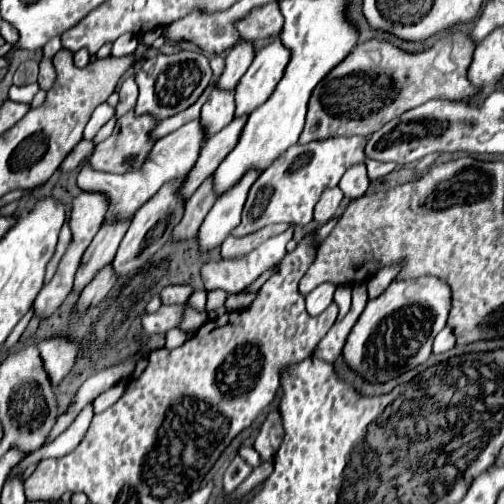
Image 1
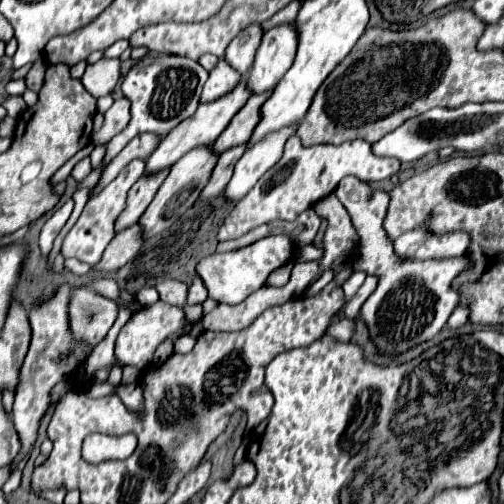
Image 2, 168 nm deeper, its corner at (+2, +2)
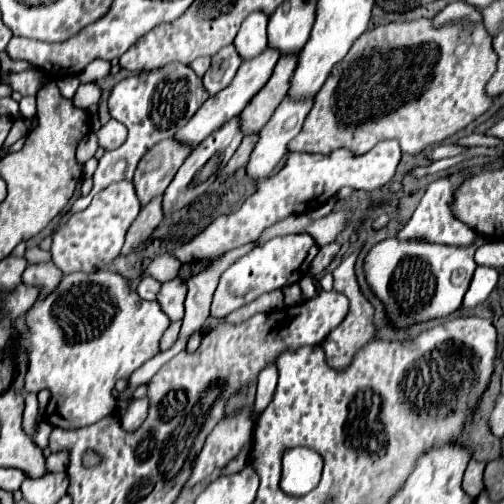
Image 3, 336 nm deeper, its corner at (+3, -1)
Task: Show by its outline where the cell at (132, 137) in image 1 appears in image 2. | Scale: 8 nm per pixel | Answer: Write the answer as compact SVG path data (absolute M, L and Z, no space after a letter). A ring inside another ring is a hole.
M133 159L97 197L91 197L81 213L81 217L77 219L77 223L71 227L71 231L65 235L63 245L61 245L61 255L67 257L75 257L83 263L89 263L91 267L95 267L101 261L101 255L105 251L105 247L111 243L111 239L115 237L115 229L113 223L117 221L117 215L121 215L121 209L125 209L125 199L129 189L133 187L133 183L145 173L145 161L141 159Z

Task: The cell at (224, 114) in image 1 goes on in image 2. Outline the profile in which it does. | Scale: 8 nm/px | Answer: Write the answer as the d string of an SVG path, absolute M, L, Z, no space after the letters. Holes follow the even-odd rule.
M219 59L217 65L209 71L209 79L207 79L205 87L203 87L201 101L207 103L207 101L213 101L213 99L223 97L223 95L229 93L239 81L241 81L241 75L239 75L225 59Z

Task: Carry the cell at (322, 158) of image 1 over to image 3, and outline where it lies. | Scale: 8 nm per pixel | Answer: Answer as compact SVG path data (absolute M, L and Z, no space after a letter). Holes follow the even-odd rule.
M396 140L380 142L366 154L354 154L344 148L334 150L332 154L290 152L286 164L276 174L268 176L266 180L260 180L256 184L256 192L244 200L238 212L216 218L216 222L212 222L208 230L200 232L192 242L180 246L180 250L176 250L176 258L180 262L218 258L220 254L232 248L256 240L260 232L274 222L320 208L324 202L336 196L338 190L344 186L352 186L356 190L376 190L394 178L398 162L400 162L400 146Z

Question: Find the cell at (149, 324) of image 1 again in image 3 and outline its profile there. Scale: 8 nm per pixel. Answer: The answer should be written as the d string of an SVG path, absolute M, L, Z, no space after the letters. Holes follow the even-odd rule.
M39 247L27 249L25 252L25 259L30 264L52 261L50 252L43 251Z

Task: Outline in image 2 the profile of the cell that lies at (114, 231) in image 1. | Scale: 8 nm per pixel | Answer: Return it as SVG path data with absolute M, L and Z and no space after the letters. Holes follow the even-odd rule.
M167 167L167 171L157 171L155 175L143 175L131 187L129 197L127 197L127 207L125 207L125 211L119 215L119 219L115 223L117 231L121 231L121 229L129 227L129 225L133 225L135 221L139 221L141 213L145 213L145 209L153 201L157 189L161 187L161 183L165 181L167 175L169 175L169 167Z

